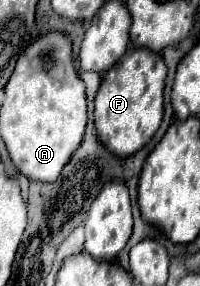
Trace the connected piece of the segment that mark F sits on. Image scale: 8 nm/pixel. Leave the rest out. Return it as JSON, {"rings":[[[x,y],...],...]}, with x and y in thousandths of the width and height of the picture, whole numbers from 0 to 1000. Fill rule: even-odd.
{"rings":[[[655,171],[545,241],[475,332],[475,458],[495,493],[585,549],[685,535],[805,437],[815,416],[815,297],[835,234],[815,206],[725,171]]]}

